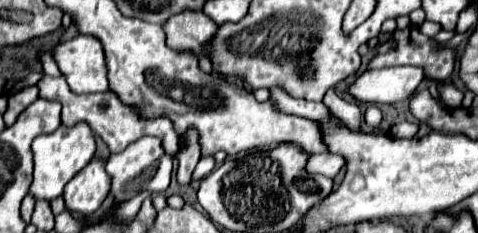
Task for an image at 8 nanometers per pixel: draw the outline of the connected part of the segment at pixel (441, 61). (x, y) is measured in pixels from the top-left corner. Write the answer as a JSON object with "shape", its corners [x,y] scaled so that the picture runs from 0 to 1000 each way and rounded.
{"shape":[[[858,107],[845,133],[828,133],[824,159],[828,159],[828,210],[774,253],[770,296],[883,279],[895,339],[927,348],[944,326],[956,262],[950,210],[916,206],[912,176],[887,159],[866,107]]]}

